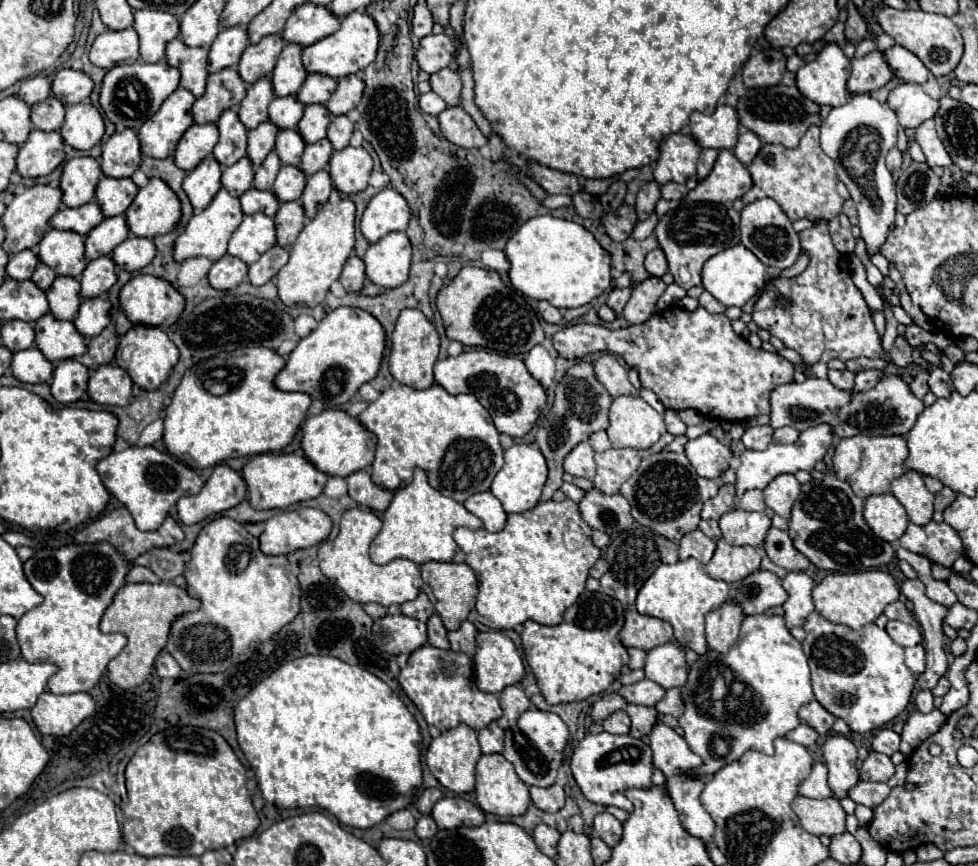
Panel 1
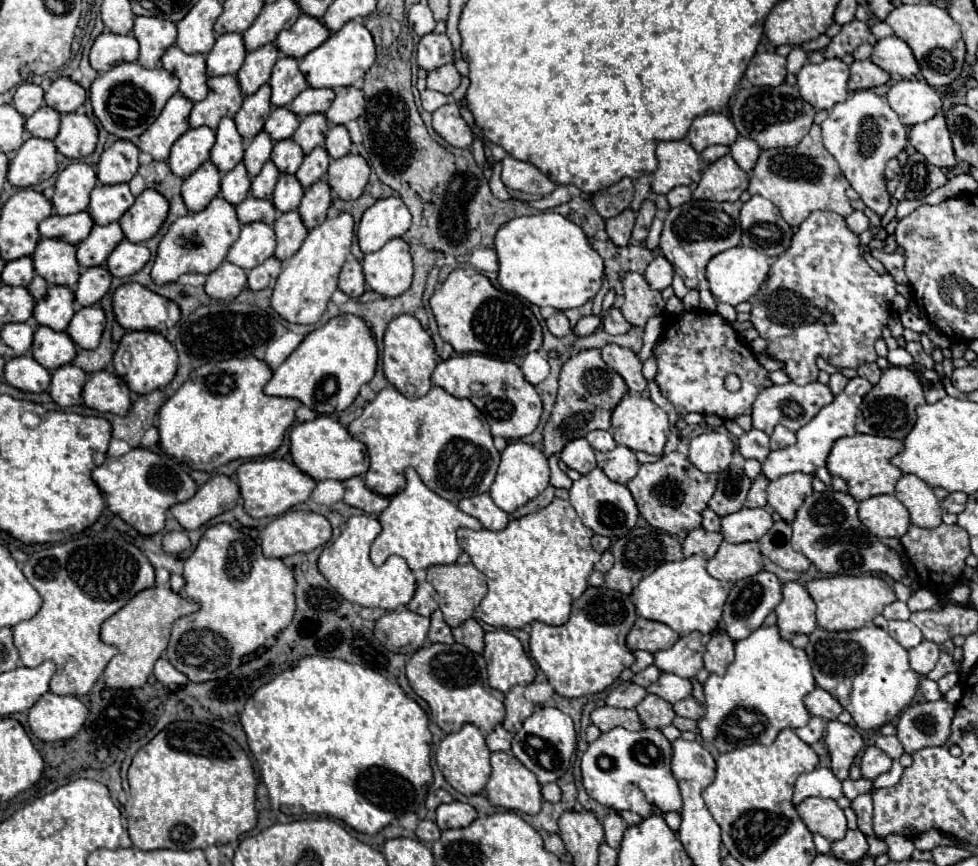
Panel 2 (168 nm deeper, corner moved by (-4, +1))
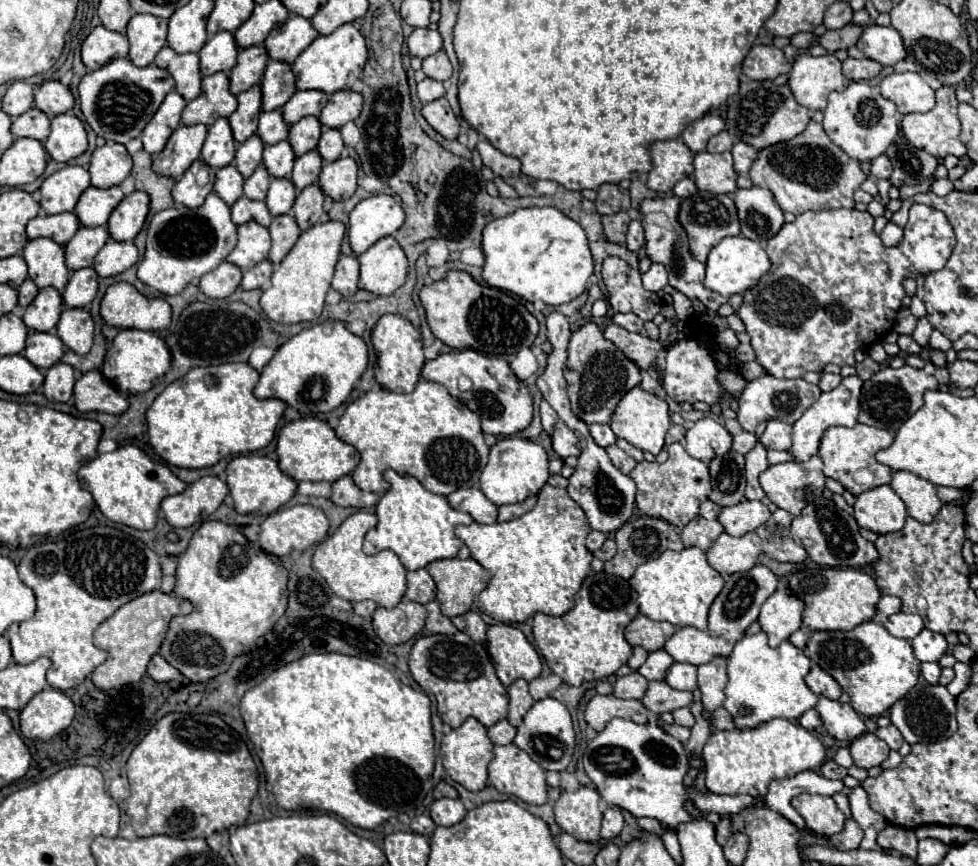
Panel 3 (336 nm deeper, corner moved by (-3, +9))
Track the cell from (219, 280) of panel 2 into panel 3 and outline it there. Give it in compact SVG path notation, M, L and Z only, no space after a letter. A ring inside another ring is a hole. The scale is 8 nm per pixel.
M222 262L216 270L202 276L198 286L208 298L226 298L240 286L240 280L242 270L236 264Z

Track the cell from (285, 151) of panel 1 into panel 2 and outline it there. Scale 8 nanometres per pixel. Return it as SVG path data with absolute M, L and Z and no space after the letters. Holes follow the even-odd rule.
M291 138L275 142L271 152L271 162L277 166L281 174L295 174L303 162L303 152L299 144L295 144Z

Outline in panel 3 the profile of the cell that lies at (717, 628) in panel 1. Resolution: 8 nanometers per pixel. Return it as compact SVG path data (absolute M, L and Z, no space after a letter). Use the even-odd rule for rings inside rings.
M718 656L706 664L698 666L698 686L702 690L702 706L704 710L716 710L724 702L724 686L726 686L726 658Z

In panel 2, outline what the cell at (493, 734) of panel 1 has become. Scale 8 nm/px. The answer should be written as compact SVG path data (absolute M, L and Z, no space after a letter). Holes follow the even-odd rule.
M499 724L491 734L487 734L485 736L485 740L487 740L487 746L489 746L489 750L491 752L511 752L511 740L513 740L513 736Z

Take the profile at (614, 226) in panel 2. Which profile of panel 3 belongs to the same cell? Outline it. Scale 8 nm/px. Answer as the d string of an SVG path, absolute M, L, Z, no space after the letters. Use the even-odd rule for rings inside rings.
M620 210L616 214L610 214L610 216L604 216L602 218L602 224L604 224L604 234L610 242L616 242L616 244L624 244L626 240L626 230L628 230L628 222L630 222L630 216L626 210Z

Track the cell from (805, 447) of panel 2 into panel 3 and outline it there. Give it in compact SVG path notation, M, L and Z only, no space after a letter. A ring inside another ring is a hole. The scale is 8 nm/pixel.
M848 376L840 382L838 388L830 390L830 392L822 392L822 396L802 414L800 420L794 422L794 432L792 432L792 456L794 460L802 462L802 460L808 460L810 456L816 456L818 454L818 448L820 448L820 438L822 434L832 428L832 426L846 426L846 428L852 428L858 424L858 412L860 412L860 388L862 388L862 380L858 376Z

